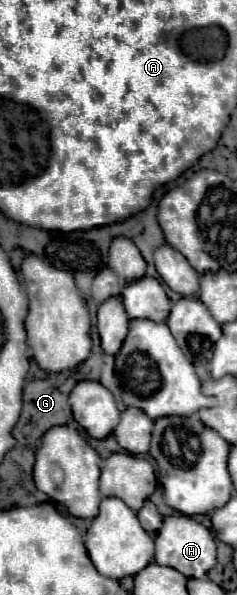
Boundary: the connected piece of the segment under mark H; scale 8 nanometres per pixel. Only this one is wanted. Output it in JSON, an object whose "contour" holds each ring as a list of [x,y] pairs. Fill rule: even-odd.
{"contour":[[[165,516],[163,526],[155,536],[155,562],[179,570],[187,578],[207,578],[207,572],[217,564],[215,540],[211,532],[189,516]]]}

